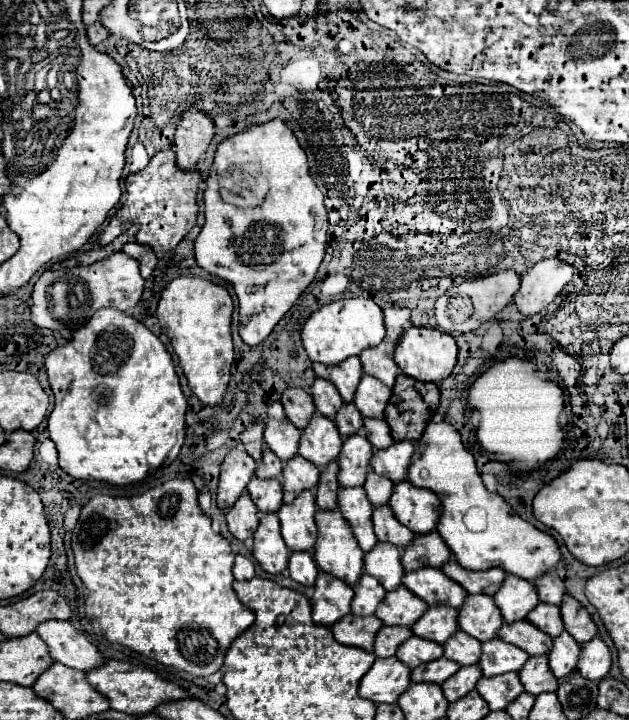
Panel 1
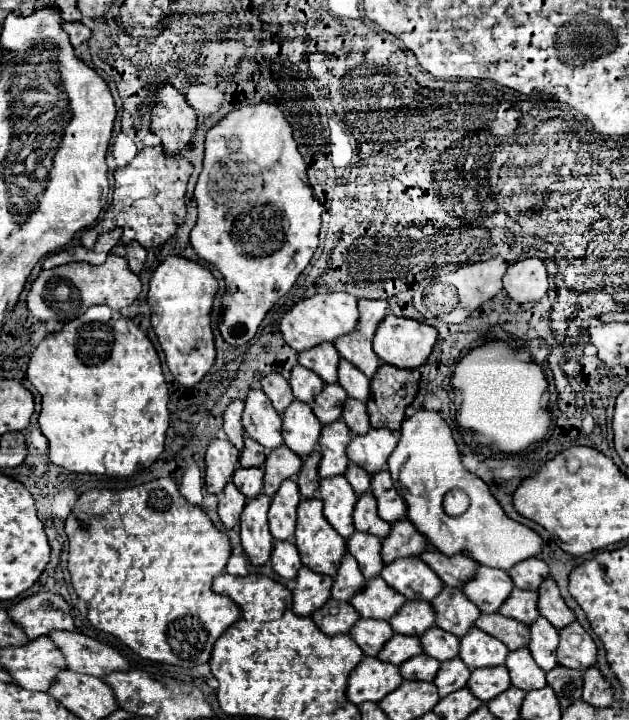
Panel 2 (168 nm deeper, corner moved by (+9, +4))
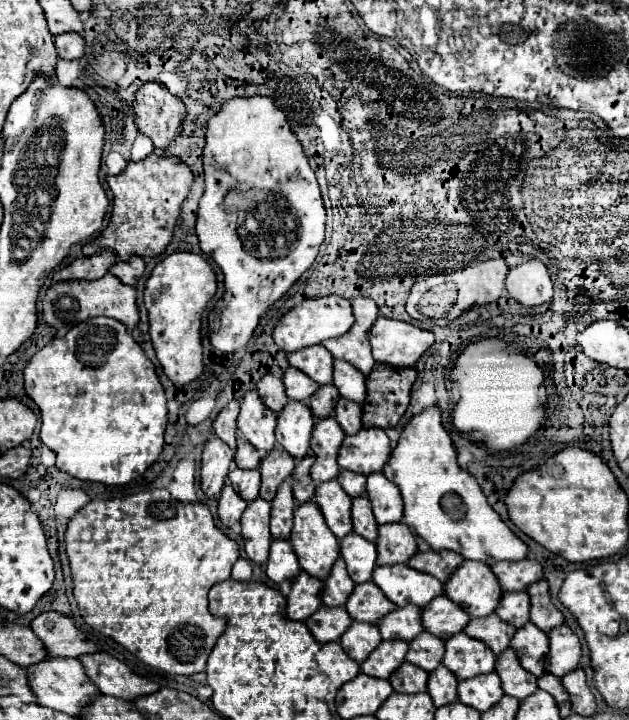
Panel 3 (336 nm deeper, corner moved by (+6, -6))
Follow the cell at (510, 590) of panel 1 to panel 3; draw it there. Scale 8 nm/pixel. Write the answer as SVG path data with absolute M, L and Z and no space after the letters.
M464 560L458 572L452 572L452 576L446 580L444 594L450 596L450 600L464 612L478 618L494 612L502 588L498 580L494 580L488 564Z

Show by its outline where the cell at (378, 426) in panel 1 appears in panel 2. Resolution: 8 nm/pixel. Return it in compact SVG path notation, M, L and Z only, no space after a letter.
M351 398L345 400L345 404L343 404L343 420L349 426L351 434L363 436L363 434L367 434L371 430L369 416L367 416L367 406L363 402L359 402L359 400L351 400Z

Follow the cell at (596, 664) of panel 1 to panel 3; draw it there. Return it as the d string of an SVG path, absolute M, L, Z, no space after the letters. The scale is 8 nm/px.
M556 626L550 630L550 650L546 656L546 672L554 676L564 676L566 672L572 672L580 664L580 640L578 636L566 626Z

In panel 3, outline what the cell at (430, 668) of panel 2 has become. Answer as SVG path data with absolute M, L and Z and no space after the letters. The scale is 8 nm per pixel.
M404 662L398 670L392 672L388 682L396 692L416 694L416 692L426 692L426 676L428 676L426 670Z

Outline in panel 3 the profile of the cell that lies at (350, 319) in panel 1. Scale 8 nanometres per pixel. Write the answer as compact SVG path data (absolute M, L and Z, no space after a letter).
M330 294L330 296L322 296L322 298L308 298L300 304L296 304L294 308L290 308L286 314L282 314L274 326L272 338L284 352L292 352L292 350L298 350L304 346L320 344L322 340L328 340L328 338L338 338L338 336L346 334L352 324L354 324L354 314L352 314L350 302L342 296Z

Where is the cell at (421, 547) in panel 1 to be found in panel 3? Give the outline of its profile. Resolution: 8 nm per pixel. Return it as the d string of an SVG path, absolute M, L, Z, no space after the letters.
M394 522L378 526L376 550L378 550L376 564L386 566L386 564L408 562L410 556L418 552L418 546L410 528L404 522Z

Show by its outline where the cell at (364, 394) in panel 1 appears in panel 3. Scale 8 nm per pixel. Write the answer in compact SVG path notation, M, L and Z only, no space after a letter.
M334 360L334 384L342 398L364 404L366 376L362 376L362 372L358 372L358 368L354 368L350 362Z

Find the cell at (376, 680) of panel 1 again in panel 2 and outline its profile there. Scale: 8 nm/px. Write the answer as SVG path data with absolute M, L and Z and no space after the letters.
M365 656L349 676L347 698L353 704L381 702L381 698L393 692L401 682L403 678L399 666Z

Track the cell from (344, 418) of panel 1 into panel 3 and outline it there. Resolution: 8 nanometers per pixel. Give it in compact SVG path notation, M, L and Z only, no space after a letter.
M324 384L320 386L314 396L310 396L310 410L316 418L328 418L334 410L336 400L340 398L338 388L334 384Z

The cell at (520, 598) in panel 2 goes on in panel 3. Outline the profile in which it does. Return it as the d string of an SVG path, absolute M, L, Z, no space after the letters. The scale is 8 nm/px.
M502 592L502 600L496 606L496 614L504 622L522 628L522 624L530 620L528 612L530 612L530 598L526 596L526 592Z

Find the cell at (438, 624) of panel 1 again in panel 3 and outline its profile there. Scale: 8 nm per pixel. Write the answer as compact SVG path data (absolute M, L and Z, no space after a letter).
M396 606L386 614L382 620L378 620L378 630L382 640L404 640L410 642L414 636L418 636L422 628L422 612L418 606Z

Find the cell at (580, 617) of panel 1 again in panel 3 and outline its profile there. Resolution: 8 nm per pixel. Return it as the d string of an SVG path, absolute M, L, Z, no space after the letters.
M542 578L526 588L530 596L530 622L534 622L540 630L548 632L552 626L556 628L558 624L564 622L564 616L556 610L556 606L550 602L550 592L548 592L548 582Z

